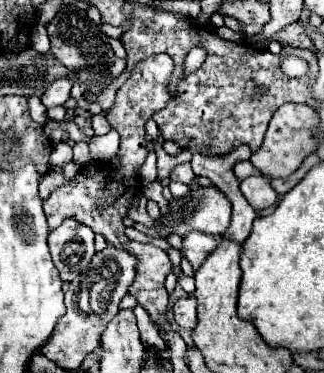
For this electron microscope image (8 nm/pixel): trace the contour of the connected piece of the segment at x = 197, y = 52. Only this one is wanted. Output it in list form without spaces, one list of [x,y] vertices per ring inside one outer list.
[[[192,48],[192,50],[188,52],[186,60],[184,60],[184,70],[186,70],[186,72],[194,72],[196,68],[202,66],[204,58],[206,58],[206,50],[204,50],[204,48]]]

